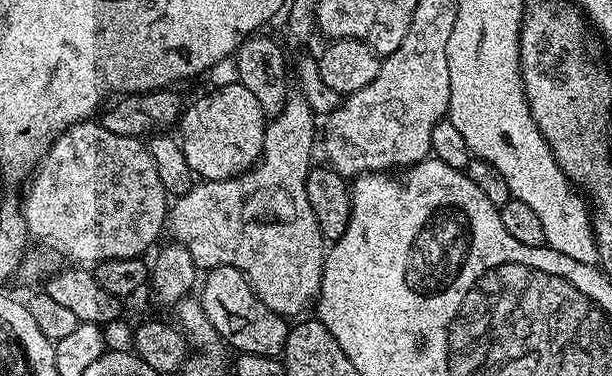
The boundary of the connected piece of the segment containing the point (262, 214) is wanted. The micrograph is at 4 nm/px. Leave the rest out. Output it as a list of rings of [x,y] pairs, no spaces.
[[[299,93],[290,94],[289,98],[285,100],[285,104],[283,105],[283,109],[281,112],[275,116],[272,116],[266,122],[265,125],[265,136],[263,137],[263,145],[262,145],[262,153],[261,158],[253,164],[252,167],[249,168],[248,171],[244,171],[239,175],[231,176],[229,179],[225,180],[204,180],[204,181],[197,181],[194,182],[193,188],[187,192],[185,195],[178,195],[176,198],[172,200],[171,206],[168,208],[167,211],[167,231],[176,242],[182,243],[184,247],[191,253],[191,257],[196,261],[198,268],[201,269],[208,269],[210,267],[218,267],[219,265],[231,265],[235,269],[239,269],[242,273],[247,277],[247,281],[250,283],[251,286],[255,289],[255,293],[259,297],[259,301],[263,301],[263,305],[267,305],[267,309],[271,309],[275,313],[279,313],[280,315],[286,317],[292,317],[292,315],[300,316],[302,313],[300,311],[305,311],[308,309],[310,310],[311,304],[316,300],[318,293],[321,291],[321,278],[323,277],[323,269],[325,268],[325,256],[327,254],[327,240],[324,239],[321,235],[321,230],[319,229],[319,221],[315,221],[315,209],[311,209],[311,201],[307,201],[307,185],[305,182],[307,181],[307,177],[309,176],[311,170],[311,164],[314,162],[313,159],[313,134],[319,131],[319,123],[318,120],[315,118],[313,110],[311,109],[311,105],[307,105],[307,101],[305,98],[302,97]]]

